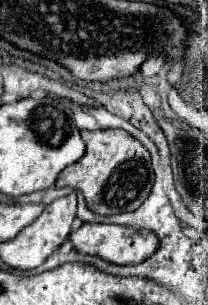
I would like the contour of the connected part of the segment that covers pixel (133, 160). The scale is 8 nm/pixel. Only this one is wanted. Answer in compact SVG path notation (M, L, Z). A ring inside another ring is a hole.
M96 129L96 131L82 131L82 141L86 143L86 153L80 161L66 167L56 187L72 187L82 191L86 205L92 213L98 215L116 215L136 211L138 205L148 197L152 189L152 165L148 151L126 131L122 129ZM102 179L104 179L104 203L102 203Z

